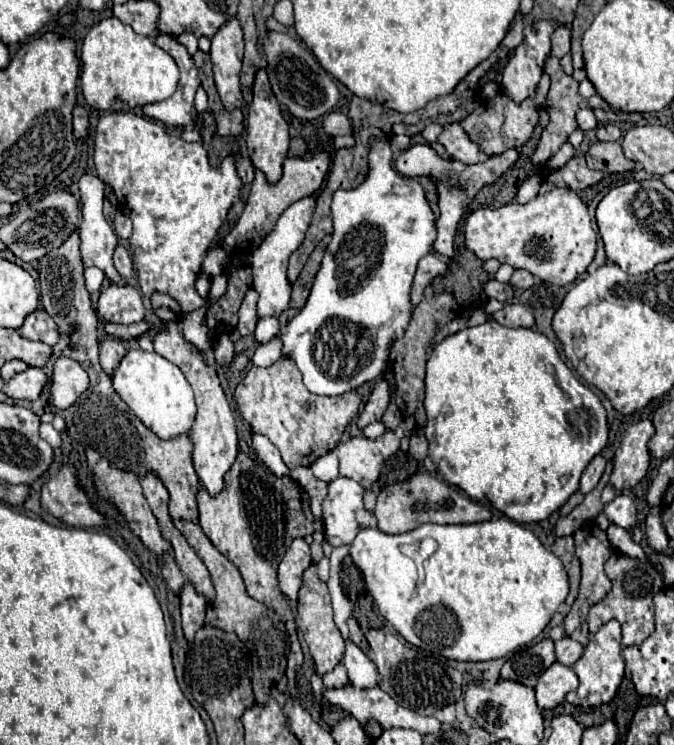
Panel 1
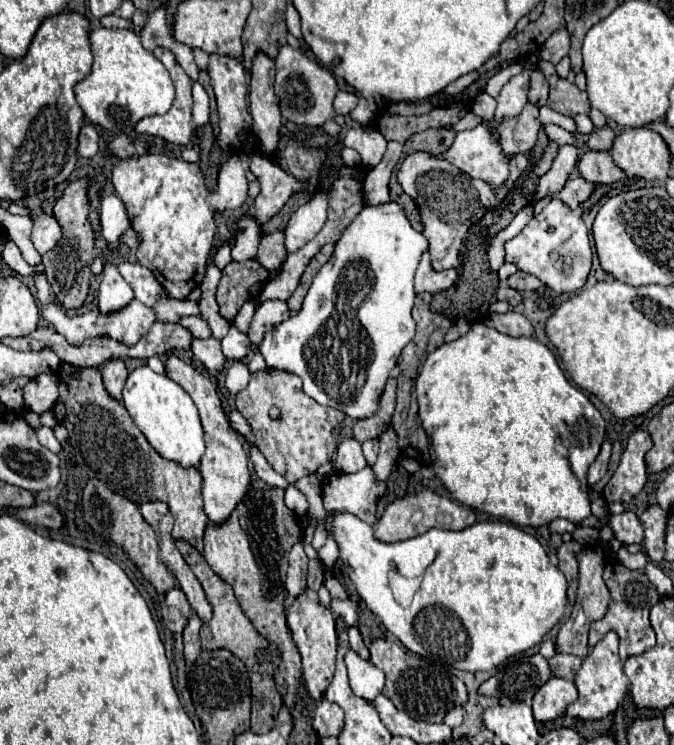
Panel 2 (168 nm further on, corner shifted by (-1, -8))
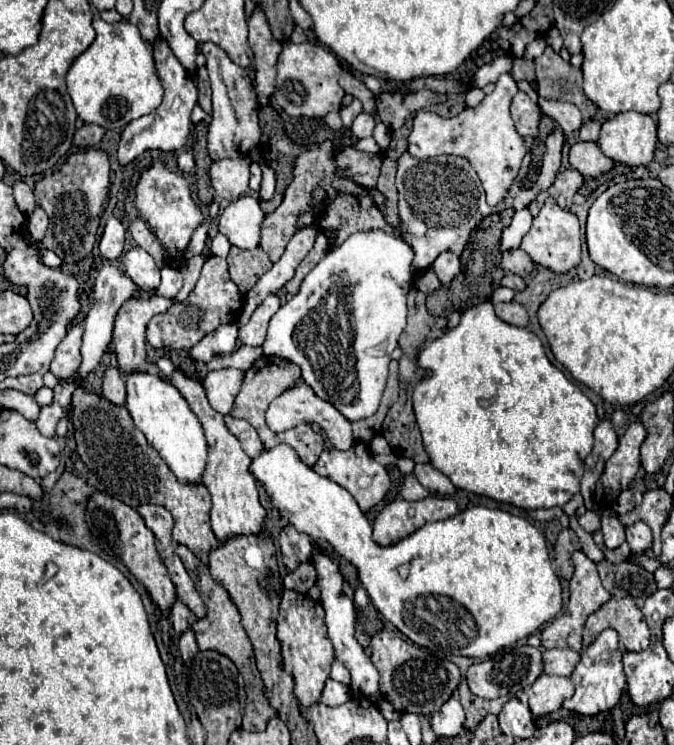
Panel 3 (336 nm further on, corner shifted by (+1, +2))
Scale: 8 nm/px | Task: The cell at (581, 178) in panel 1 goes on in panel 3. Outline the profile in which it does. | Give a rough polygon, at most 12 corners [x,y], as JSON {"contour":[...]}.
{"contour":[[563,170],[547,190],[559,208],[573,204],[583,184],[577,170]]}

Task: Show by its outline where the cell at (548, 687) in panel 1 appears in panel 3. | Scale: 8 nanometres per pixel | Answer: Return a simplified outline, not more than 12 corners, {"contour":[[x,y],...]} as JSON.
{"contour":[[541,674],[529,688],[529,708],[545,716],[573,696],[571,678]]}

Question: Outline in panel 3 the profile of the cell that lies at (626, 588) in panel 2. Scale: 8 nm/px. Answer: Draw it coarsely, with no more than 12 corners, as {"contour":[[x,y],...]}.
{"contour":[[633,562],[597,564],[611,594],[589,616],[587,648],[603,630],[619,634],[623,650],[645,650],[641,614],[657,590],[653,574]]}

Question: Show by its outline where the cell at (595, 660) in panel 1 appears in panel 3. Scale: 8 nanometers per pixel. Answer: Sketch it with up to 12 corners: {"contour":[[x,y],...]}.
{"contour":[[603,630],[571,674],[563,708],[595,716],[625,688],[615,630]]}

